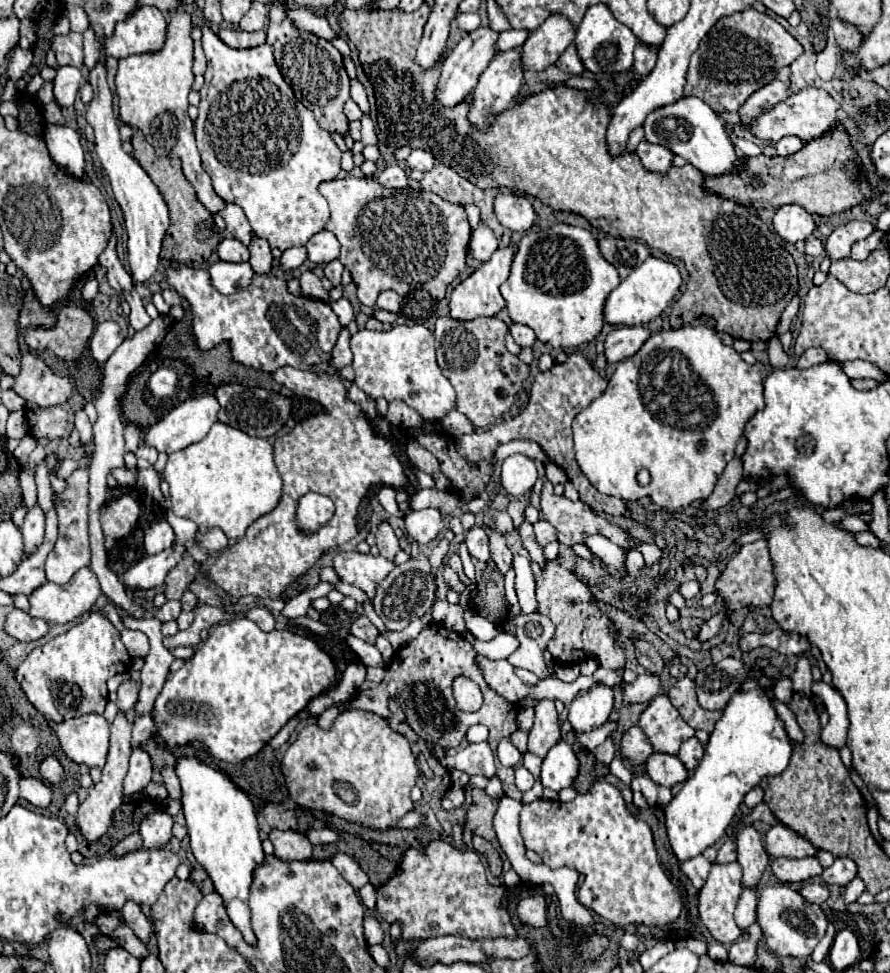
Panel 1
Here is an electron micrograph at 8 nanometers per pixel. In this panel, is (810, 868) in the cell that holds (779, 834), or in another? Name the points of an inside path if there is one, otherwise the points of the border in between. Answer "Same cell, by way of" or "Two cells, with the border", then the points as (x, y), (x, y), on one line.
Two cells, with the border (771, 858), (802, 858), (816, 856)

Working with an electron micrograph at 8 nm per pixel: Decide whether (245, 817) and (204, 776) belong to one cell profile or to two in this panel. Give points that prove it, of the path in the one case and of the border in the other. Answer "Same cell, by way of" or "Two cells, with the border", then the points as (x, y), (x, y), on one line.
Same cell, by way of (227, 800)

